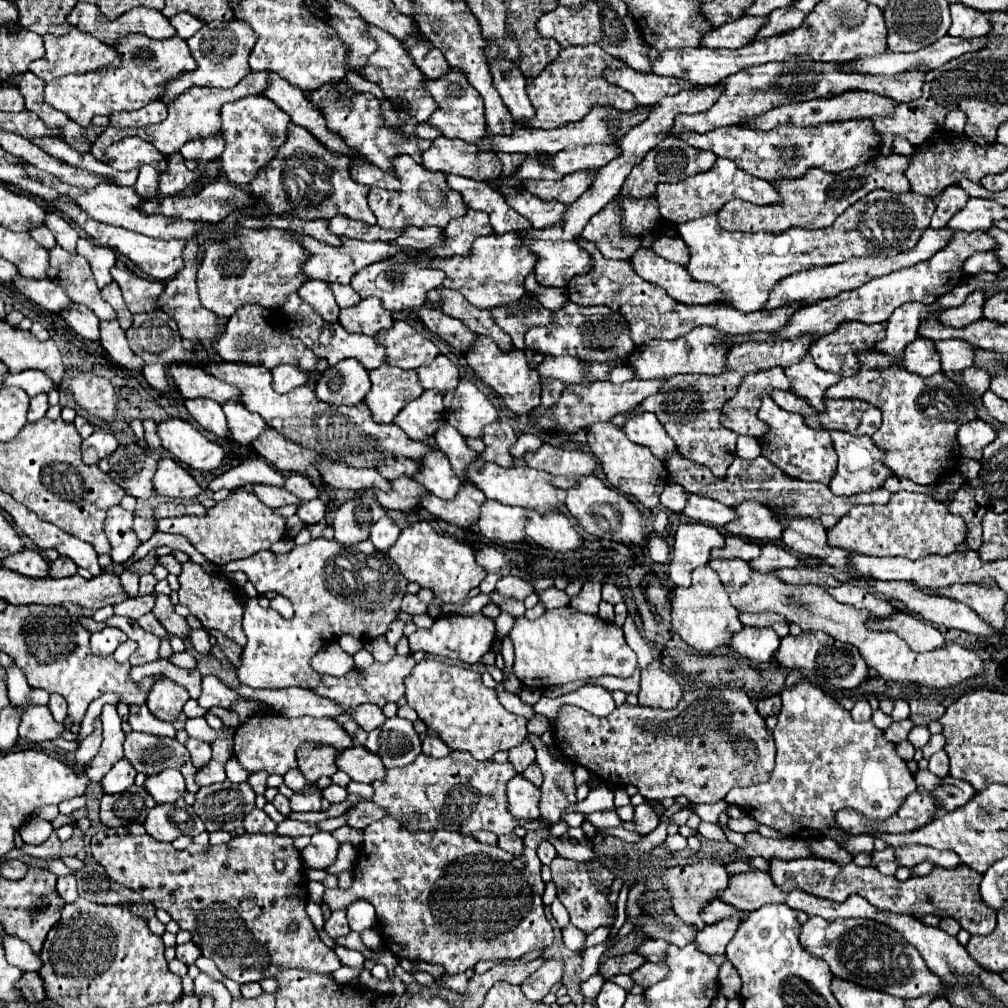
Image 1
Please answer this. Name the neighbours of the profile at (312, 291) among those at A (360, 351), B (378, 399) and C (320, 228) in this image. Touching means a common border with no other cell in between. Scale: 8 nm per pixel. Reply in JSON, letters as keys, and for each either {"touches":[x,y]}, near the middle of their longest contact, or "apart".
{"A":{"touches":[314,310]},"B":"apart","C":"apart"}

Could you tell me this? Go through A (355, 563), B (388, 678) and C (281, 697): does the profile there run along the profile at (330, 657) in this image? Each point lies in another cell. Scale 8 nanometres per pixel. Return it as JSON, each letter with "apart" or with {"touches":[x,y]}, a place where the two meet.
{"A":{"touches":[316,654]},"B":{"touches":[338,675]},"C":"apart"}

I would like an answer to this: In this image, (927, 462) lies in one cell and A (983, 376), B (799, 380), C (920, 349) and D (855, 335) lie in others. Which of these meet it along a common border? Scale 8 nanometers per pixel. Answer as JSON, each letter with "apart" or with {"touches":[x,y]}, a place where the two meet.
{"A":{"touches":[965,387]},"B":{"touches":[831,386]},"C":{"touches":[916,373]},"D":{"touches":[859,362]}}

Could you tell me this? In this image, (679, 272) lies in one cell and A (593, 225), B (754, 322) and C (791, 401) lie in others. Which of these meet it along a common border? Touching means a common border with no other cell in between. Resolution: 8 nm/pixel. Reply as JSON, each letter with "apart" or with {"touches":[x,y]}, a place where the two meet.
{"A":{"touches":[633,253]},"B":{"touches":[667,293]},"C":"apart"}

